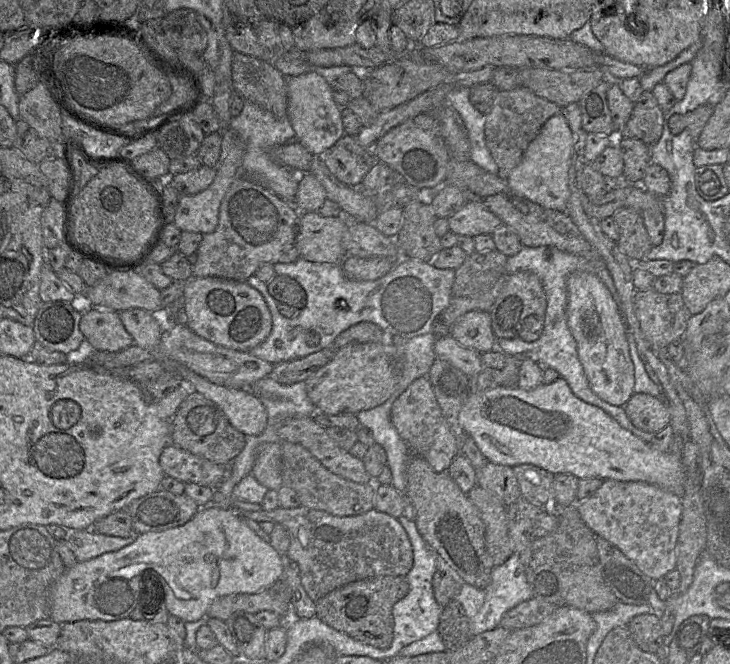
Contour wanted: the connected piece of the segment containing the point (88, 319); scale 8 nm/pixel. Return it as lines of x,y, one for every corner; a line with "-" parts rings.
83,306
80,330
88,348
94,351
118,352
134,344
119,313
93,306

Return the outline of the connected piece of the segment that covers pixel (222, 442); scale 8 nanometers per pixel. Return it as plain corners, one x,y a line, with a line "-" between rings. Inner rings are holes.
190,389
170,421
170,443
217,464
229,466
245,445
245,435
231,425
221,408
195,390

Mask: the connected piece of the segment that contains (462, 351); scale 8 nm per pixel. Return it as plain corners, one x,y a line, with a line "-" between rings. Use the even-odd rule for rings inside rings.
450,335
437,338
434,353
436,358
448,362
468,377
477,375
485,368
481,354
463,347

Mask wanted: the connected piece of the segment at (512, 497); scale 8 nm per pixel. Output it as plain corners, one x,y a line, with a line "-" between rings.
488,462
484,467
475,469
475,474
477,485
496,494
507,507
522,497
519,483
514,474
513,468
510,466

